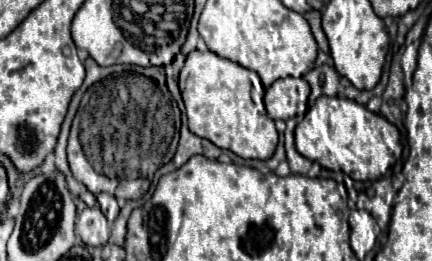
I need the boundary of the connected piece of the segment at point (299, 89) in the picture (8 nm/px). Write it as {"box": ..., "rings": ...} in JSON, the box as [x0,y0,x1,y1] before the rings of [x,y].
{"box":[264,78,309,120],"rings":[[[304,78],[276,80],[264,96],[264,106],[274,120],[288,120],[303,115],[308,109],[309,84]]]}

